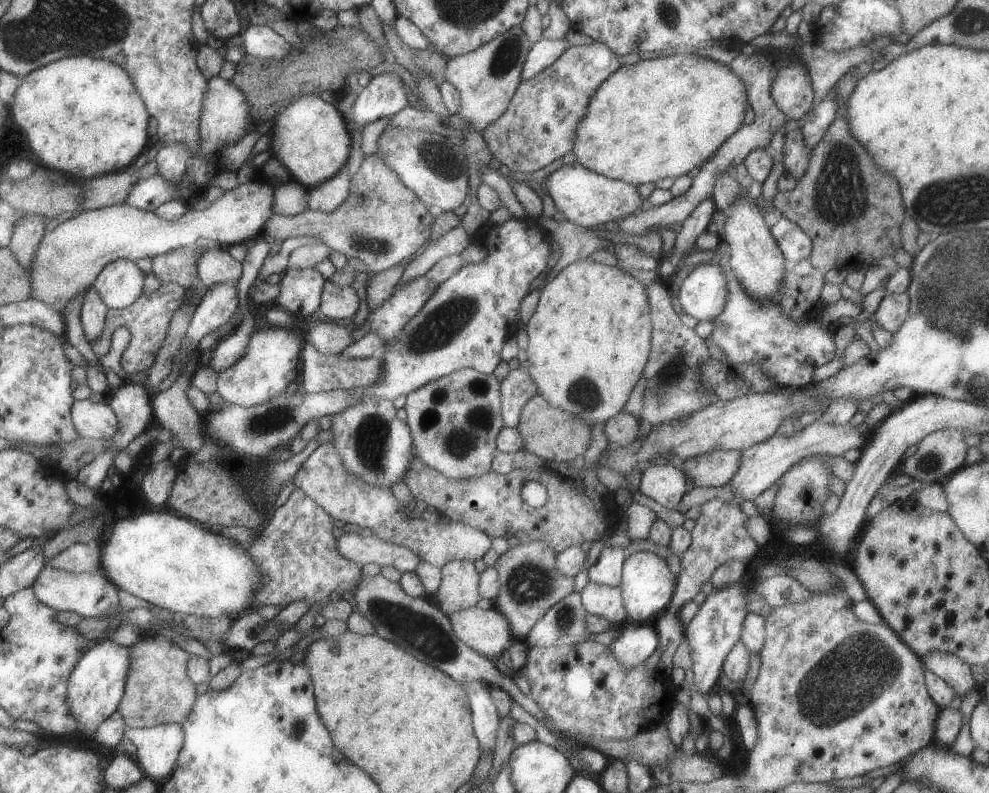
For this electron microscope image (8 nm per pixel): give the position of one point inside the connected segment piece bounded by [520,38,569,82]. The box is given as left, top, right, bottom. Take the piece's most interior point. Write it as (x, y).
(542, 53)

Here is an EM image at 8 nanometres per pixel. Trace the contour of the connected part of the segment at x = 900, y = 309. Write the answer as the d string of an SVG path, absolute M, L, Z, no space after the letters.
M906 292L886 294L872 311L870 322L893 334L907 318L909 303Z

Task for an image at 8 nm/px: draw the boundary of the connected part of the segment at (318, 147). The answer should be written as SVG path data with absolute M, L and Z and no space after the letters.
M303 95L293 99L275 116L275 128L269 150L274 157L286 168L291 179L303 184L303 186L317 186L323 181L333 178L344 166L349 156L351 138L349 128L345 125L344 116L337 111L336 105L324 102L318 95Z

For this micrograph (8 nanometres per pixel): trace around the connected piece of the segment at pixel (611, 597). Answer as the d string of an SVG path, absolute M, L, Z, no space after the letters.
M588 581L578 593L589 615L603 617L610 624L619 624L626 617L619 586L612 587Z

